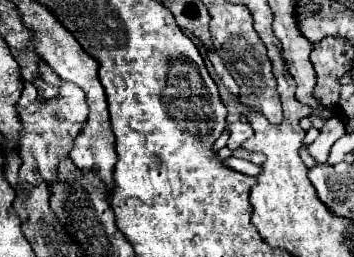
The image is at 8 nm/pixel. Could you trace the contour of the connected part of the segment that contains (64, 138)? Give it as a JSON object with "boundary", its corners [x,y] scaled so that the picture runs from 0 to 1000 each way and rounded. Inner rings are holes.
{"boundary":[[[124,249],[119,253],[119,307],[136,323],[158,331],[167,342],[164,374],[136,393],[107,393],[107,362],[102,339],[90,323],[68,323],[68,354],[45,401],[45,432],[56,447],[56,479],[62,479],[62,510],[51,525],[51,595],[62,611],[62,650],[56,650],[56,696],[79,704],[90,720],[102,720],[102,689],[96,665],[113,673],[113,689],[136,712],[147,712],[158,689],[158,650],[169,634],[175,611],[192,603],[192,588],[203,580],[203,549],[209,533],[226,518],[232,479],[249,455],[249,409],[243,409],[243,377],[232,362],[232,346],[203,323],[181,323],[147,276],[147,268]]]}

